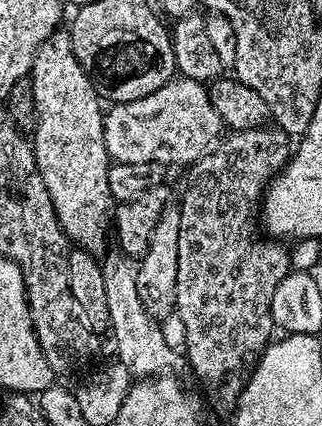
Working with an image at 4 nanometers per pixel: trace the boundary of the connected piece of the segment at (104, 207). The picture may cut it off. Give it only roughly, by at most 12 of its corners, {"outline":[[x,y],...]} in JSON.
{"outline":[[57,31],[31,64],[35,162],[68,242],[113,229],[105,109]]}

